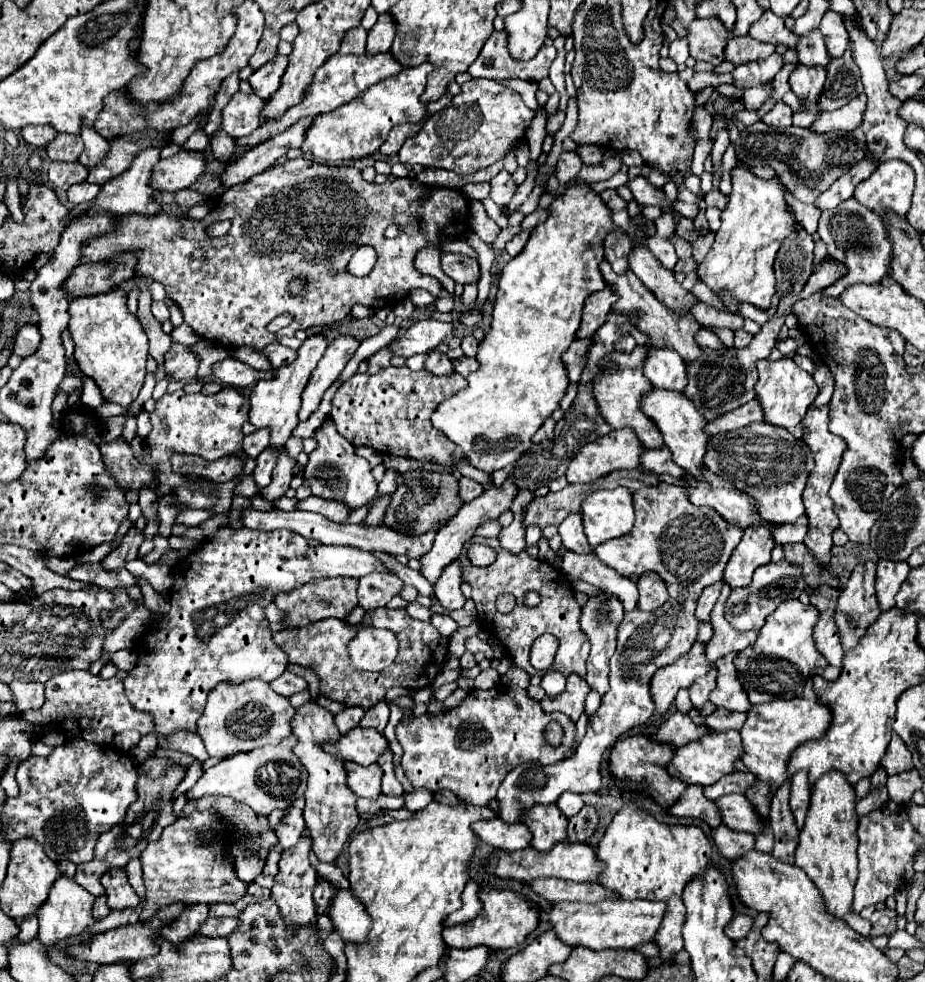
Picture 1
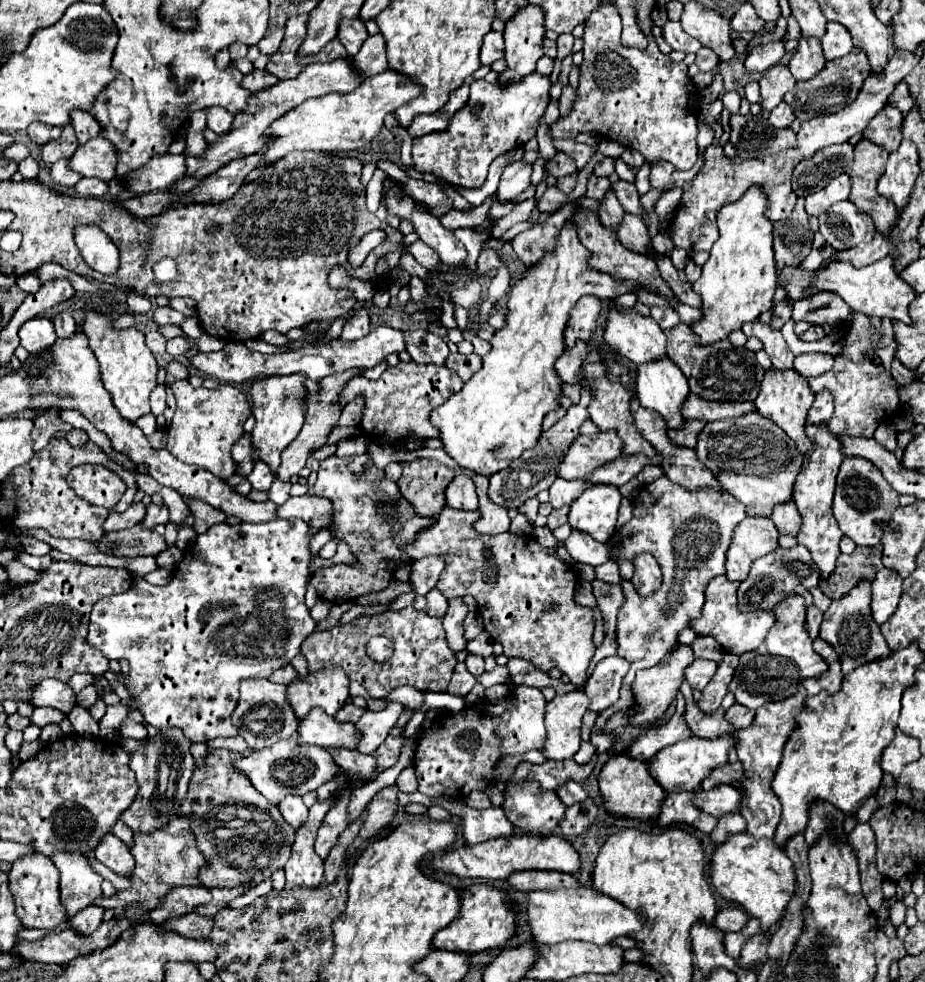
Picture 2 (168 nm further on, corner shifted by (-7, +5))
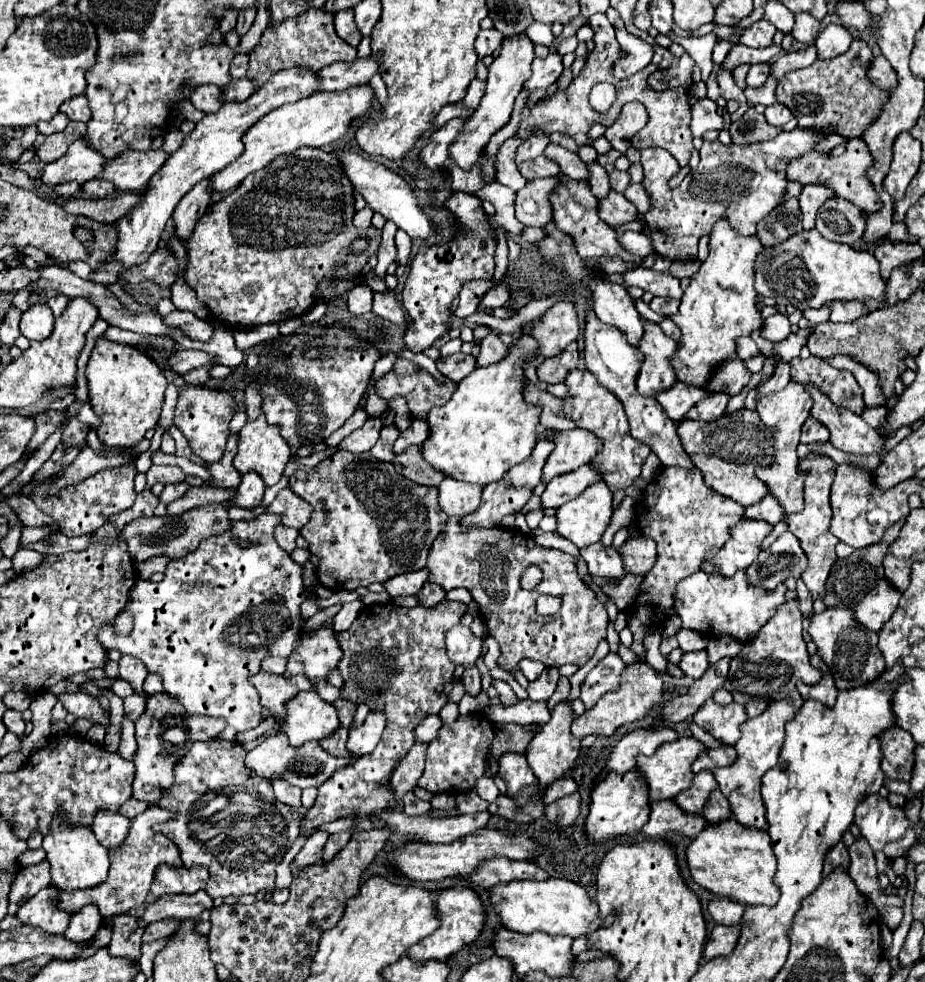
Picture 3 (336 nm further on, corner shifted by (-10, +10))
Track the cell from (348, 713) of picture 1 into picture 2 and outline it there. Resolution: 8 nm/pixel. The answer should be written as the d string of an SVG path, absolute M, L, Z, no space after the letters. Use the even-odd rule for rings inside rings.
M348 700L348 702L342 706L340 714L334 714L334 718L336 718L338 722L352 722L352 724L356 724L362 714L364 714L364 710L358 708L358 706L354 706L354 704Z

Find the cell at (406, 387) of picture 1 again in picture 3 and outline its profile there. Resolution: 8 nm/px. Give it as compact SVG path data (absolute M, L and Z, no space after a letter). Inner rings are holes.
M419 369L413 375L397 375L395 371L389 371L385 377L381 377L375 385L375 395L389 401L393 397L403 397L409 405L409 411L415 419L425 419L429 409L435 405L443 405L451 399L455 393L457 383L451 379L443 379L439 383L429 371Z

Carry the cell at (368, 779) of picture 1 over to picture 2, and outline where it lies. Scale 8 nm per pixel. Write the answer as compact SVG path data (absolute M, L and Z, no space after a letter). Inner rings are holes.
M328 748L328 752L334 758L334 762L348 774L360 774L360 776L368 778L376 770L374 756L366 756L356 750L348 750L348 748Z

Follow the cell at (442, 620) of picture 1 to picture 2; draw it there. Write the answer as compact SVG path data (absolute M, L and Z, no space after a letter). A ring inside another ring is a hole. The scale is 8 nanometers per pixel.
M434 588L434 590L430 590L428 594L426 594L426 602L428 602L428 606L426 606L426 612L430 614L430 616L436 616L436 618L442 618L444 614L446 614L446 608L448 608L448 600Z

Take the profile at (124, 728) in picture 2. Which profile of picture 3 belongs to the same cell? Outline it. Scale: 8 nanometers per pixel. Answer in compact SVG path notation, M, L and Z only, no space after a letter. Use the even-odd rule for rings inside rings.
M131 695L125 699L125 717L129 717L133 723L143 715L145 711L145 699L141 695Z

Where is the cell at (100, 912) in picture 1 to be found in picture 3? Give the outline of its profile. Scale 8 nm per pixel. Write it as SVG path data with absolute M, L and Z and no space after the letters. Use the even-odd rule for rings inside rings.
M85 905L81 911L71 915L71 923L65 931L65 937L79 943L79 941L87 941L91 939L101 925L101 913L95 905Z

